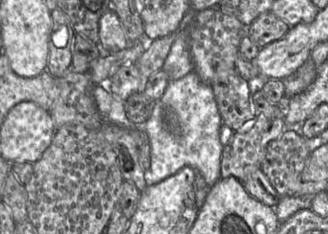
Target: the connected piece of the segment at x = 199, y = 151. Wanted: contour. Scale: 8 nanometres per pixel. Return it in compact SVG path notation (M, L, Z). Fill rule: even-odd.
M194 71L178 80L170 81L163 96L154 103L144 130L150 142L153 184L176 174L186 166L194 168L211 188L221 178L221 158L224 145L220 141L223 124L212 86L204 83ZM164 109L171 109L177 116L177 128L169 131L162 119Z

